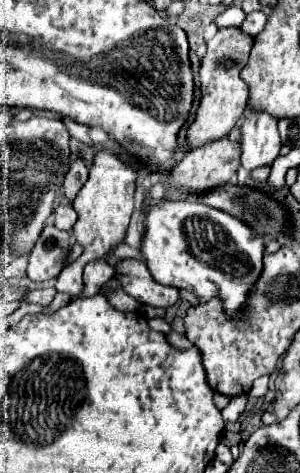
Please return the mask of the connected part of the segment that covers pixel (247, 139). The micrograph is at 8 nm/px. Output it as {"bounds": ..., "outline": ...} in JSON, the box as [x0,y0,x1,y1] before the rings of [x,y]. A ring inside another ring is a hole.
{"bounds":[240,112,282,170],"outline":[[[258,112],[250,114],[240,126],[242,134],[242,166],[254,170],[260,166],[272,166],[280,154],[282,142],[276,128],[276,118],[270,114]]]}

